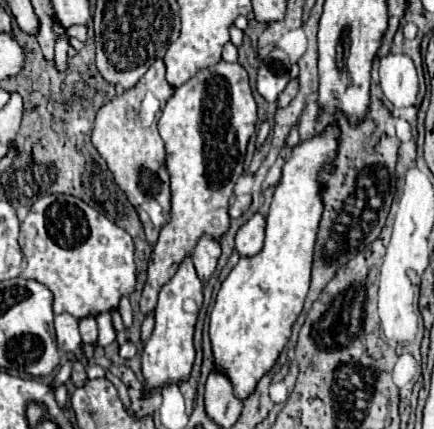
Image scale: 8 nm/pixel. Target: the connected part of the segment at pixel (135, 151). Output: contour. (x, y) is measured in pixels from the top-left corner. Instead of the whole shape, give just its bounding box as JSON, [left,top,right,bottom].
[92,60,174,244]

